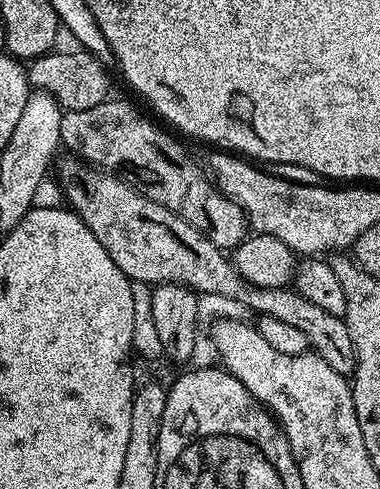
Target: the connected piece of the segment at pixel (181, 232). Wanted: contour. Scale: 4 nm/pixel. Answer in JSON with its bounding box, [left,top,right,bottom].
[56,155,354,377]

